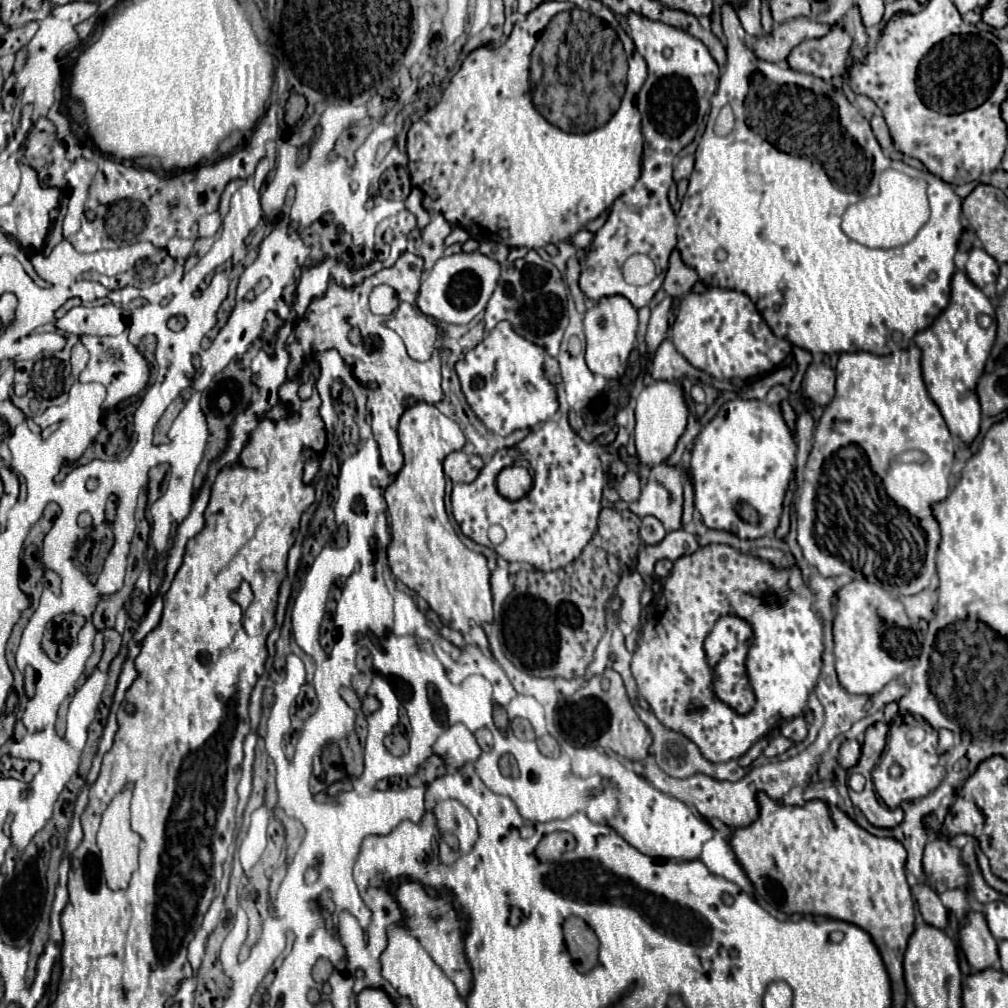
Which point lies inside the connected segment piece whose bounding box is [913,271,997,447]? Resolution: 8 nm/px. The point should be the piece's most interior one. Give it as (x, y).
(955, 348)

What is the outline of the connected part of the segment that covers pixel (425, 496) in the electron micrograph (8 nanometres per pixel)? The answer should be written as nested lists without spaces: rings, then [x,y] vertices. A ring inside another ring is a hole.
[[[417,403],[409,407],[399,421],[399,441],[405,467],[385,489],[393,531],[393,539],[387,547],[389,567],[397,579],[427,601],[441,625],[465,635],[471,629],[469,621],[477,621],[479,627],[493,621],[491,571],[487,559],[461,543],[445,511],[443,459],[465,447],[465,435],[461,427],[435,405]]]

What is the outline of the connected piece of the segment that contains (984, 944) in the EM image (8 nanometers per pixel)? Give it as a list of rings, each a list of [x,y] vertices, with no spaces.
[[[969,911],[961,927],[961,947],[973,971],[985,971],[999,959],[999,947],[979,911]]]

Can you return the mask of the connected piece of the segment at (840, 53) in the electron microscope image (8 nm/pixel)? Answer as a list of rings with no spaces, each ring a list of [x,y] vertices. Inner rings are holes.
[[[845,25],[835,27],[823,39],[805,39],[801,41],[787,57],[787,65],[797,71],[807,71],[811,75],[819,75],[821,79],[831,79],[833,75],[845,73],[851,65],[853,57],[849,55],[849,47],[853,37],[845,29]]]

